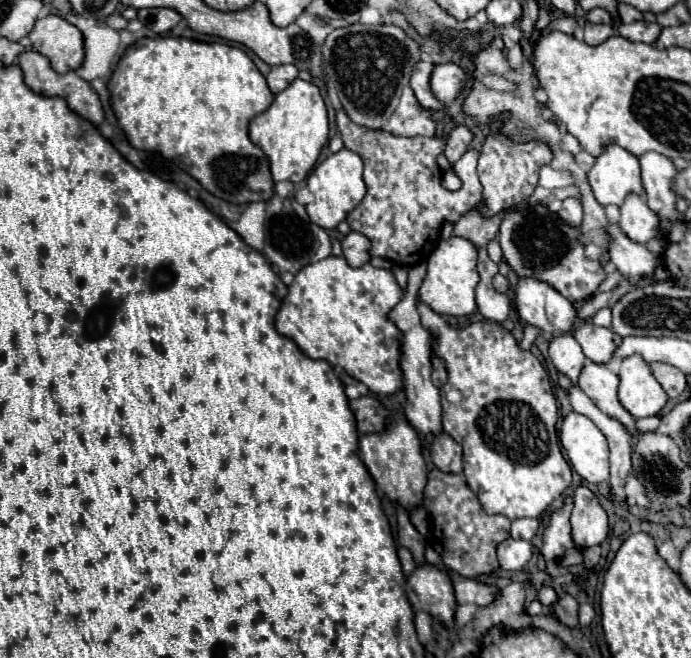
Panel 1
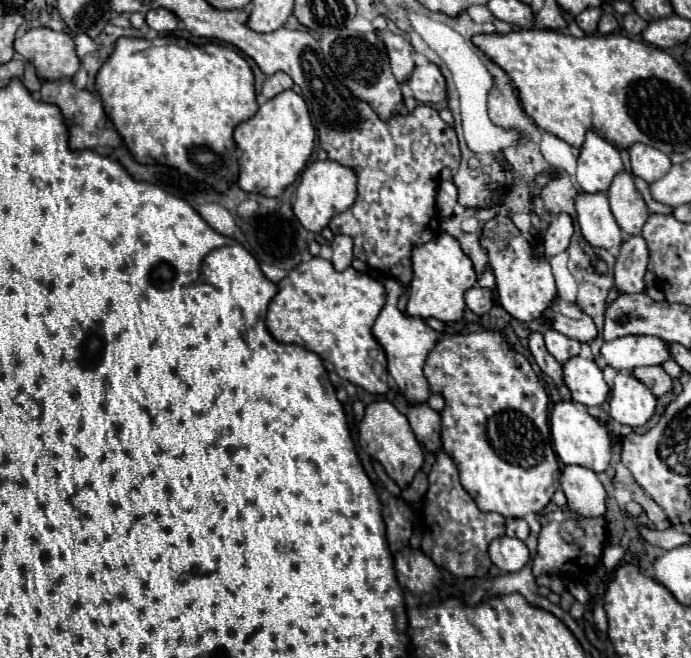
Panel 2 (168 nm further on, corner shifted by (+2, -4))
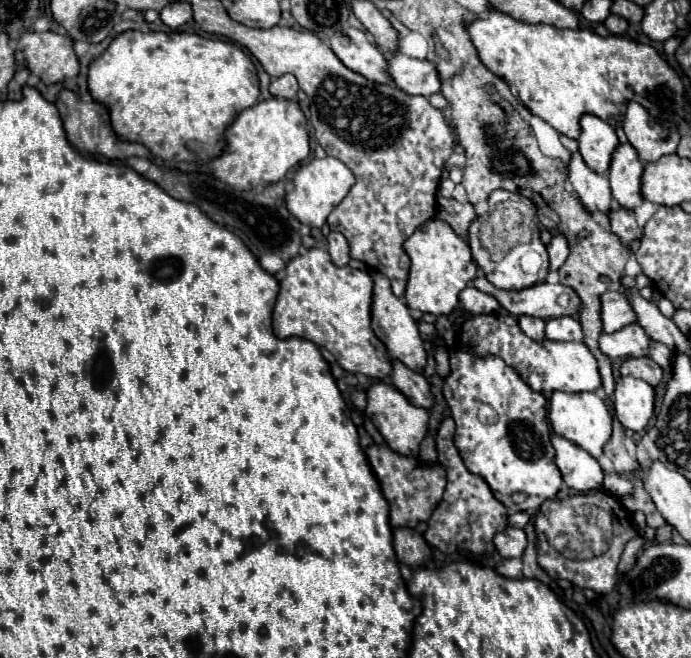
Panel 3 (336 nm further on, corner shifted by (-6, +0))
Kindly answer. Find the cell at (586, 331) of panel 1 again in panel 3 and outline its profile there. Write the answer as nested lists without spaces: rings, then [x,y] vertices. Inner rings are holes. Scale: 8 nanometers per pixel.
[[[482,274],[472,282],[474,288],[492,294],[510,314],[514,316],[534,316],[552,320],[552,318],[562,318],[562,316],[578,316],[582,302],[580,296],[576,294],[574,288],[564,286],[564,284],[536,284],[530,286],[528,290],[500,290],[492,286]]]

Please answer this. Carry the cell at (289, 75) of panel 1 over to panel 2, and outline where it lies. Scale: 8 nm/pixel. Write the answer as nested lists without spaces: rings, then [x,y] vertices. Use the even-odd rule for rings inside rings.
[[[276,72],[276,74],[272,74],[272,76],[266,78],[266,82],[262,86],[262,96],[264,98],[274,98],[276,94],[280,94],[284,90],[290,90],[292,86],[294,86],[294,82],[292,82],[292,78],[288,74]]]

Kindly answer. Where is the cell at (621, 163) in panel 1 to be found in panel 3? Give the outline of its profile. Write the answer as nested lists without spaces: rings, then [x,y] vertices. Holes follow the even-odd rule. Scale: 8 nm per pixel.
[[[590,114],[582,116],[580,126],[582,134],[578,136],[578,142],[580,142],[582,160],[596,174],[606,174],[610,170],[612,154],[620,144],[614,128],[608,122],[600,120],[598,116]]]

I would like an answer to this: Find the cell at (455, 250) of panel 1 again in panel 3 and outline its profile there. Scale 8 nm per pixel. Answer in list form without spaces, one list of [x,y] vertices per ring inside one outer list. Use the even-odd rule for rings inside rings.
[[[434,218],[404,242],[404,250],[412,262],[406,286],[406,304],[422,314],[452,314],[460,304],[458,294],[478,276],[478,266],[472,258],[470,246],[444,220]]]

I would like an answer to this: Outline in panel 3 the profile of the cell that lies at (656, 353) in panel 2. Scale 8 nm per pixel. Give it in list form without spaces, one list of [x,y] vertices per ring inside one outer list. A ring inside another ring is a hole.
[[[630,324],[614,334],[602,332],[602,336],[600,336],[600,350],[610,360],[648,356],[650,344],[652,344],[652,340],[640,324]]]

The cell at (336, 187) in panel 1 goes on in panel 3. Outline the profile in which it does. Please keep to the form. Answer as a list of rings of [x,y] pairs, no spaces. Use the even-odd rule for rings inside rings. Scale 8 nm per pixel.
[[[326,156],[322,160],[314,158],[314,160],[302,164],[296,170],[294,184],[296,184],[294,192],[286,194],[286,206],[288,206],[290,214],[296,216],[302,224],[308,224],[312,228],[322,228],[326,224],[328,214],[346,198],[346,194],[354,186],[354,174],[344,162],[340,162],[332,156]]]

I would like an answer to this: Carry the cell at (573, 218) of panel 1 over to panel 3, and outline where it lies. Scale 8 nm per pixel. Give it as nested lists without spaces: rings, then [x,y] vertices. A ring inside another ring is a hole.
[[[556,234],[552,238],[552,242],[548,244],[548,256],[550,256],[550,270],[558,270],[566,258],[570,254],[570,248],[568,248],[568,240],[564,238],[564,234]]]

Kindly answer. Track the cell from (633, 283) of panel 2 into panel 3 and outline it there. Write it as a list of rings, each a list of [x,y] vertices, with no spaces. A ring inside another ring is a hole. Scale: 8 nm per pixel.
[[[614,206],[608,214],[610,218],[610,226],[612,226],[612,232],[620,238],[622,244],[626,244],[630,250],[634,248],[634,242],[640,240],[642,236],[642,228],[636,224],[636,218],[634,218],[634,212],[630,210],[624,210],[620,206]]]

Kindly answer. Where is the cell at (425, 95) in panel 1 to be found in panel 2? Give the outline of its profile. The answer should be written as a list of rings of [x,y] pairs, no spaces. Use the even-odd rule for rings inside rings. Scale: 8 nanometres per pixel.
[[[388,30],[376,32],[376,36],[386,44],[392,74],[396,76],[398,82],[406,82],[408,74],[410,74],[412,68],[414,68],[414,60],[412,60],[412,44],[410,44],[408,40],[404,40],[402,36],[392,34],[392,32],[388,32]]]

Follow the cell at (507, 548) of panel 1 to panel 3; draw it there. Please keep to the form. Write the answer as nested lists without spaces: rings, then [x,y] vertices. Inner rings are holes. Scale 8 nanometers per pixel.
[[[506,528],[494,536],[496,550],[502,558],[520,558],[526,550],[526,534],[520,528]]]

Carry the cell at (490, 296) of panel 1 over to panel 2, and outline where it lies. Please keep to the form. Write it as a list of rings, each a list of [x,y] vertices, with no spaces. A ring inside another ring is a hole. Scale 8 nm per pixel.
[[[488,206],[488,208],[468,208],[462,214],[452,214],[448,218],[440,218],[440,226],[444,232],[454,236],[464,250],[464,254],[472,260],[476,272],[484,272],[488,264],[486,250],[480,246],[480,234],[482,226],[496,216],[500,206]]]

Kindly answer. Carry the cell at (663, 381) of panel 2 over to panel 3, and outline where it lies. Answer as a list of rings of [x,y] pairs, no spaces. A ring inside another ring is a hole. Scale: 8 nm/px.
[[[628,358],[620,366],[620,374],[640,378],[652,386],[662,382],[662,368],[652,358]]]

